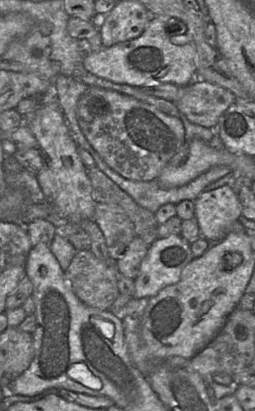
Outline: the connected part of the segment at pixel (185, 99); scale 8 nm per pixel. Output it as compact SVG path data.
M196 77L183 87L175 105L190 122L214 129L220 116L236 100L228 89Z

